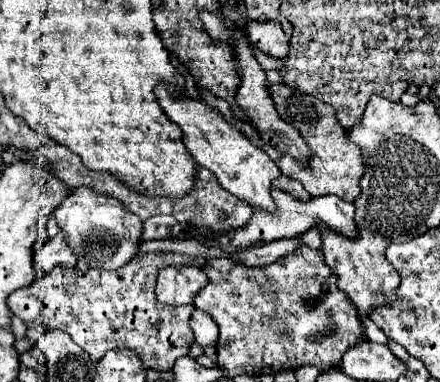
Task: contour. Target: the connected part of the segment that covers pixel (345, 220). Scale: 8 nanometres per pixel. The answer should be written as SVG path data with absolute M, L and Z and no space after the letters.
M273 188L273 202L277 202L277 214L265 214L265 210L253 210L253 216L249 218L249 222L243 228L237 228L233 234L227 236L217 236L214 240L207 240L207 244L222 245L227 250L237 250L241 246L249 246L257 240L281 240L281 238L295 238L299 234L303 234L305 230L313 228L317 222L327 224L329 228L341 232L343 236L355 238L357 230L355 230L355 206L351 202L345 202L337 196L321 196L321 198L311 198L309 202L297 202L297 198L293 198L291 194L285 194L283 190L275 190Z

